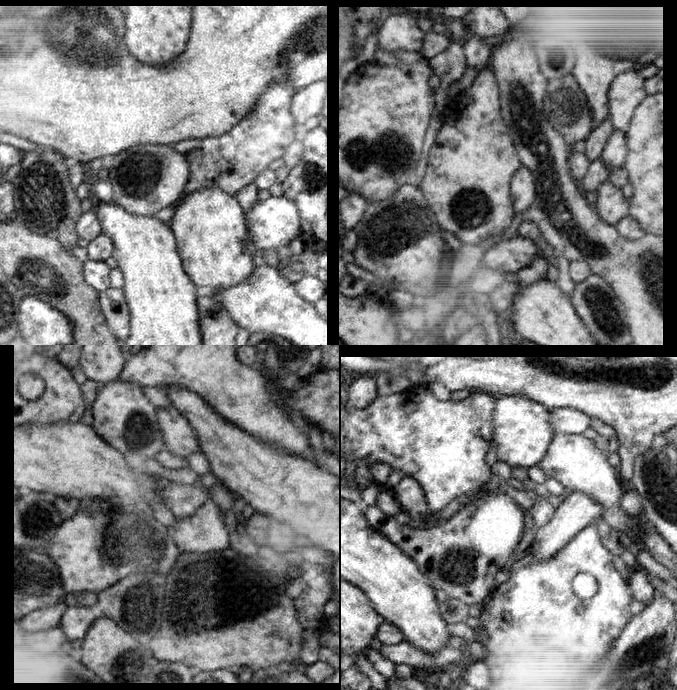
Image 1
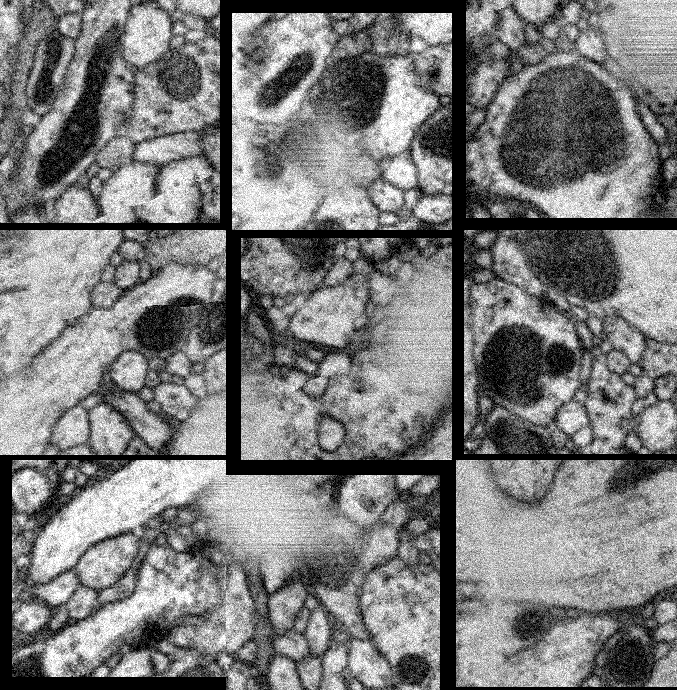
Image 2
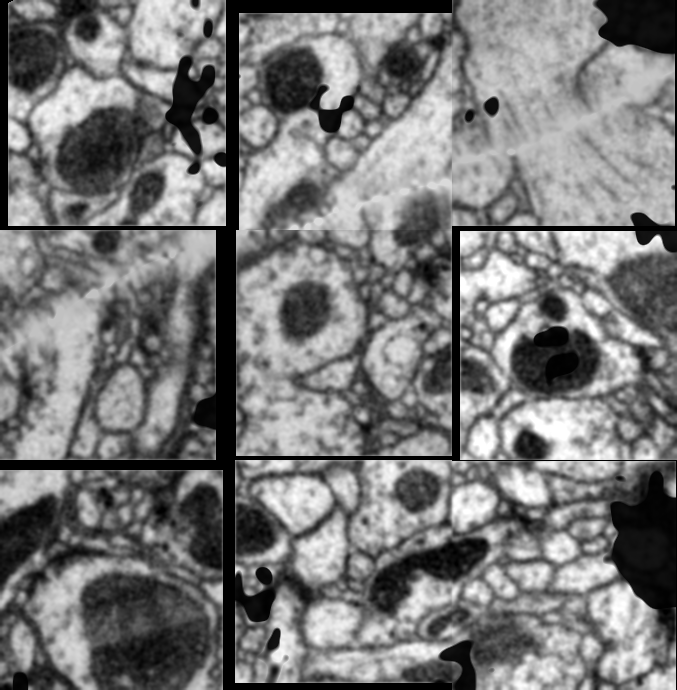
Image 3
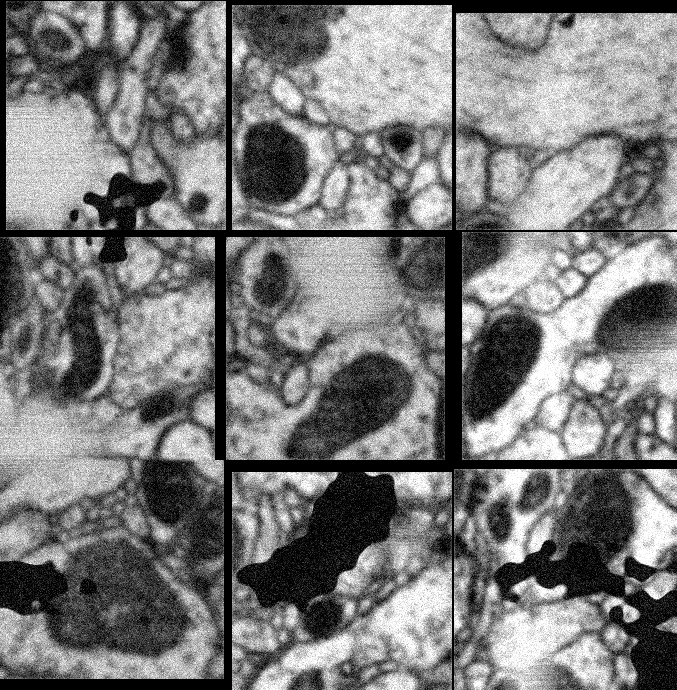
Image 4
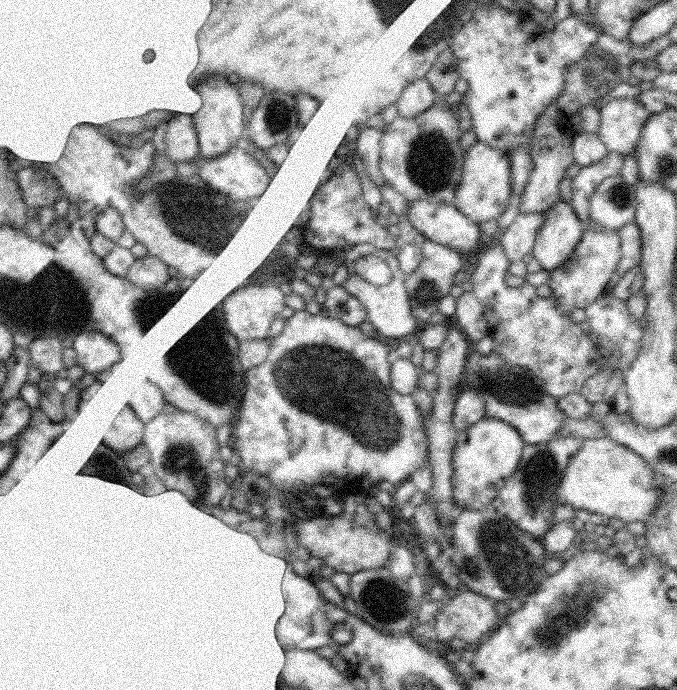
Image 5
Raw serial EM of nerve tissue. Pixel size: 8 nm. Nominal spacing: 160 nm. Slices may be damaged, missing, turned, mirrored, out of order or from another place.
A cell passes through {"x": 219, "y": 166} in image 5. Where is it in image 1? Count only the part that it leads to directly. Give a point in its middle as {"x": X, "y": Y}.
{"x": 275, "y": 222}

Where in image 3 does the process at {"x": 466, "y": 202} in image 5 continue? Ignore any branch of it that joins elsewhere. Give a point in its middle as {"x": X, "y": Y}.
{"x": 579, "y": 438}

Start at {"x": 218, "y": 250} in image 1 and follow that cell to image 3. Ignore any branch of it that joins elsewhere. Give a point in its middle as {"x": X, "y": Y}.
{"x": 472, "y": 179}

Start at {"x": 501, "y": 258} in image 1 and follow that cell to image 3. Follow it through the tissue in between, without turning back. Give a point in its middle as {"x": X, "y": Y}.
{"x": 483, "y": 441}

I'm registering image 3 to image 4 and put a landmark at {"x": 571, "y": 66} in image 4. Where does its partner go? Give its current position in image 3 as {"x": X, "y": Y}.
{"x": 551, "y": 45}

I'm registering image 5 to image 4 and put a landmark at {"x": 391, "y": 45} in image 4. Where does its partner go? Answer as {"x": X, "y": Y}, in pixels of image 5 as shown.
{"x": 291, "y": 18}

